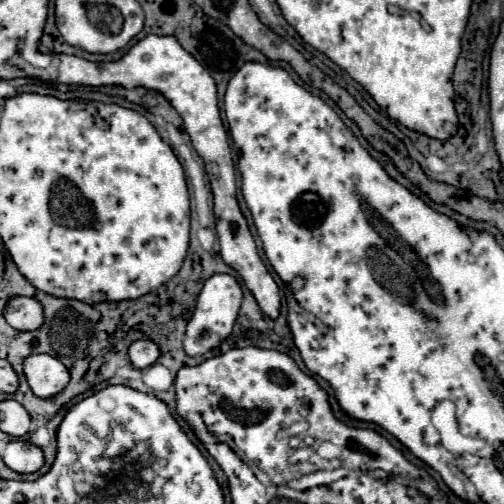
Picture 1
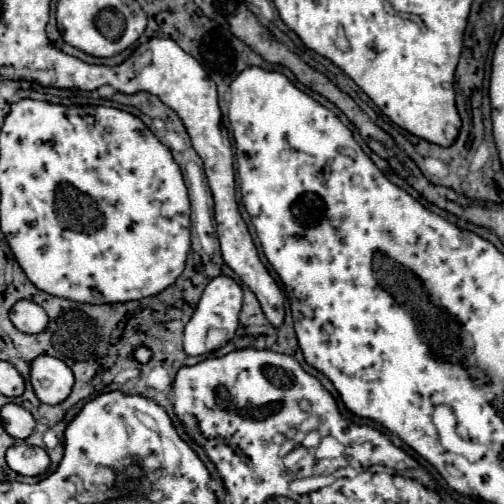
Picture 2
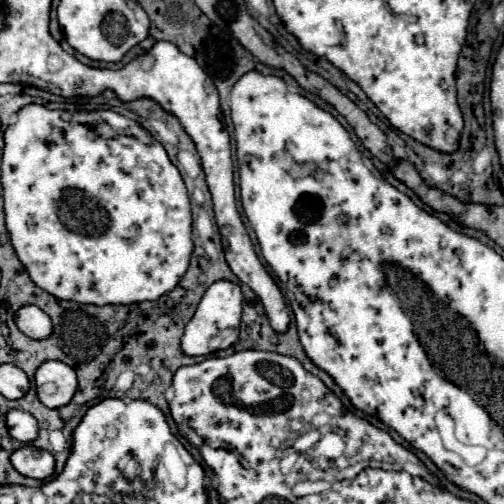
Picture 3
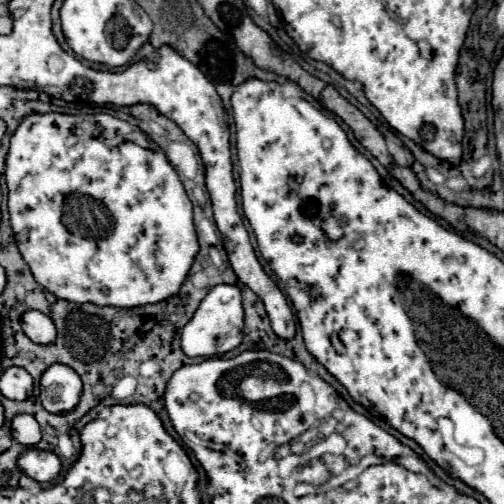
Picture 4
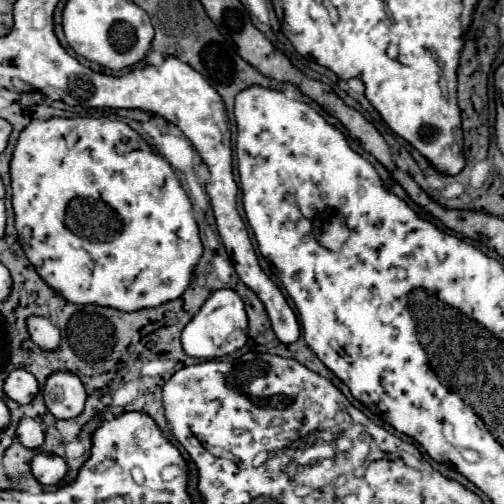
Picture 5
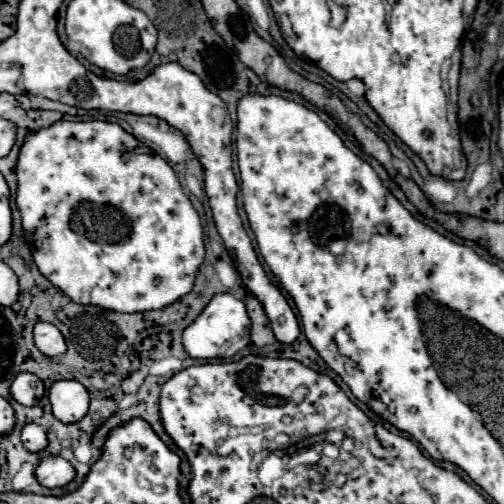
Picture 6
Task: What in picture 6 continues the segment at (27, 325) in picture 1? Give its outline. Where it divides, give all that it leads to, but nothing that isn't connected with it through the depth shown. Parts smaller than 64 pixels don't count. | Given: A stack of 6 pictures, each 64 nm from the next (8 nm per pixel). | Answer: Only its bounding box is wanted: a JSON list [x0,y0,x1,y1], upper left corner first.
[34,322,66,358]

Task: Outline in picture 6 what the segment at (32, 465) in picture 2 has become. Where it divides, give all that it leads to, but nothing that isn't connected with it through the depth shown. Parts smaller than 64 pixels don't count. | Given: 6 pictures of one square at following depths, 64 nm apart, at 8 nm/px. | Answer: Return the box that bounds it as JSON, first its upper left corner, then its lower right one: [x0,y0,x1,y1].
[36,456,76,488]

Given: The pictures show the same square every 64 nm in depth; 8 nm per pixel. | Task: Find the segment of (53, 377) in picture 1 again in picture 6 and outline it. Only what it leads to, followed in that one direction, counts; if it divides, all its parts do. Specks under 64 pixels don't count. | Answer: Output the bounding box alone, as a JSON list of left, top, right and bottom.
[48,380,90,424]

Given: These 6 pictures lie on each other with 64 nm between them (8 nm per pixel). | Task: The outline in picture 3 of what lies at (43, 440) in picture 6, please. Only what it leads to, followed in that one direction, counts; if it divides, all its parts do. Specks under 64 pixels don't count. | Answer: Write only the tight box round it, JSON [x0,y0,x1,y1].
[6,410,38,442]

